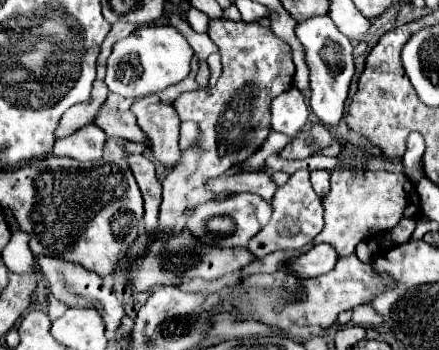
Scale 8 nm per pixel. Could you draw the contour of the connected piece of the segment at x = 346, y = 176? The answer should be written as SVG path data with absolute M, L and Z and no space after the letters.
M335 169L331 171L331 193L323 199L323 209L325 227L307 247L303 247L303 251L317 243L331 243L337 255L349 255L359 241L393 229L405 217L415 219L419 215L419 195L415 183L405 173Z

